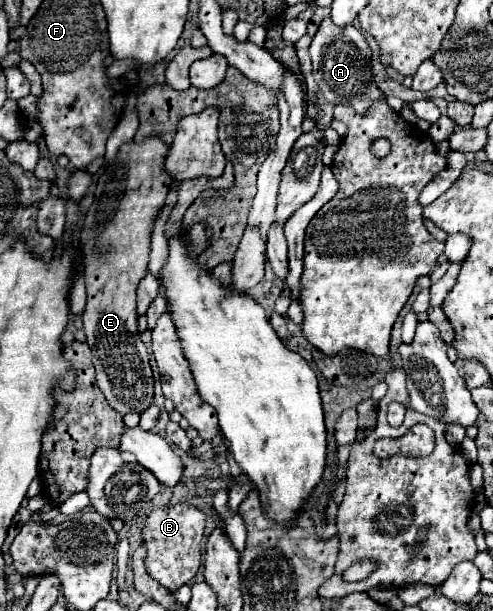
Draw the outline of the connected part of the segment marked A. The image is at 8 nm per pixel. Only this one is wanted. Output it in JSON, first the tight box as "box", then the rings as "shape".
{"box":[310,17,382,113],"shape":[[[326,17],[320,23],[310,45],[310,55],[314,63],[314,79],[318,83],[324,101],[334,105],[350,103],[358,113],[366,113],[370,103],[382,97],[382,93],[374,87],[370,79],[370,53],[372,51],[366,39],[354,25],[338,27],[332,23],[330,17]]]}

